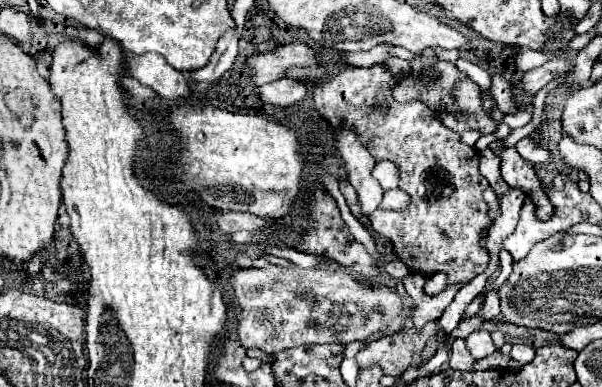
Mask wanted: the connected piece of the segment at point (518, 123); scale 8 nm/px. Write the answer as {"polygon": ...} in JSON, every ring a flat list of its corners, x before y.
{"polygon":[[520,111,515,115,505,115,503,122,511,129,525,126,532,119,532,112]]}

